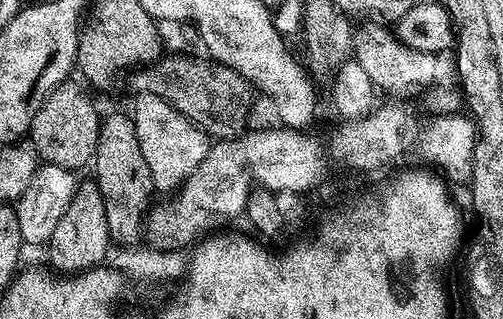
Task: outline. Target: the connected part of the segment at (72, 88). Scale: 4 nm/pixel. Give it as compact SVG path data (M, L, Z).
M73 83L61 84L51 90L51 94L47 94L43 106L35 110L27 140L44 163L78 170L85 163L86 167L97 155L102 117L97 116L97 108L93 105L92 98L79 85Z

